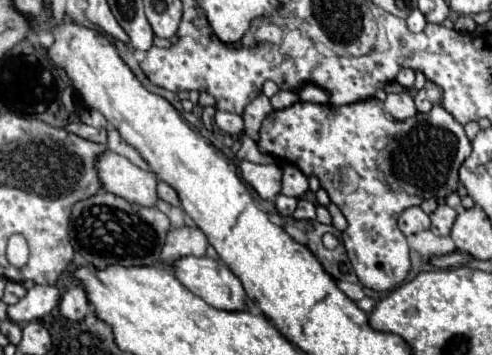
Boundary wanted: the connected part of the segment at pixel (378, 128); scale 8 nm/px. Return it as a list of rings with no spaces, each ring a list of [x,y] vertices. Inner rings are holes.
[[[377,98],[347,106],[317,106],[311,102],[297,102],[289,108],[275,110],[263,120],[257,148],[263,154],[271,154],[295,164],[307,178],[309,174],[319,178],[321,188],[327,190],[331,202],[343,212],[343,216],[349,222],[349,228],[343,232],[343,244],[357,278],[371,290],[393,290],[397,284],[405,280],[411,268],[407,240],[403,232],[397,228],[399,214],[405,208],[421,206],[421,202],[427,198],[443,202],[449,194],[453,194],[459,186],[459,166],[471,154],[471,142],[465,136],[463,126],[443,106],[431,108],[429,114],[419,112],[415,118],[395,122],[395,118],[387,116],[387,112],[381,106],[381,100]]]

